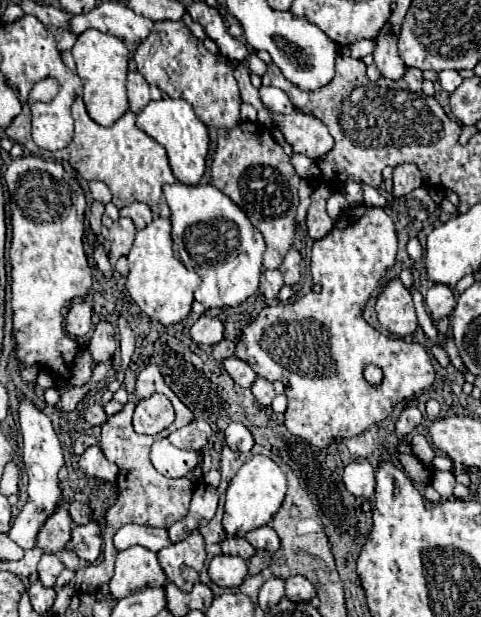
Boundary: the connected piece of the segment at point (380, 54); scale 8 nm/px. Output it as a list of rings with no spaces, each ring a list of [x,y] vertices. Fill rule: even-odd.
[[[387,24],[381,28],[381,32],[375,36],[375,64],[381,70],[381,74],[389,80],[397,80],[405,74],[405,64],[401,62],[397,54],[397,34],[393,32],[393,26]]]

